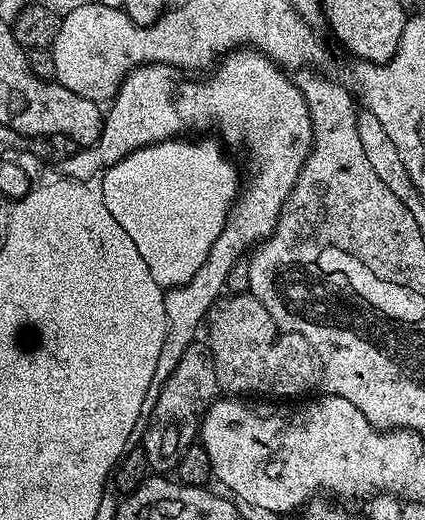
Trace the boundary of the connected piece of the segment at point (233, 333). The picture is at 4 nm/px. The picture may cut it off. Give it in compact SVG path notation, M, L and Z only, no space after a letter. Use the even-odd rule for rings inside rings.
M242 291L238 297L233 297L225 306L222 304L220 308L216 310L217 318L213 321L213 330L209 333L209 338L207 338L207 344L209 350L213 353L213 362L215 363L215 375L217 376L217 384L226 394L229 395L253 395L249 393L266 393L266 398L269 399L289 399L285 397L297 397L293 399L301 399L306 395L312 394L313 388L319 385L319 362L317 360L317 354L314 353L311 343L307 343L307 339L303 339L303 335L298 333L290 333L288 329L282 329L278 325L277 321L271 316L267 311L267 307L263 307L263 303L259 298L250 295L248 292Z

